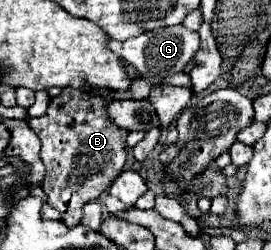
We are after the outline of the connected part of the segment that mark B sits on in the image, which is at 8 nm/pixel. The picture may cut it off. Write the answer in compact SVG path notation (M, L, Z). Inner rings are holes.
M68 87L58 97L54 97L50 101L48 111L42 117L28 121L30 129L42 141L40 157L46 165L46 179L42 183L42 189L48 197L48 203L54 209L60 211L62 221L68 227L76 227L76 225L82 223L82 207L88 201L98 199L106 191L106 183L112 183L122 173L122 167L126 163L126 135L128 135L128 131L122 131L120 127L114 127L110 123L110 119L106 119L106 113L102 111L102 107L106 107L108 101L110 99L88 95L88 89Z

